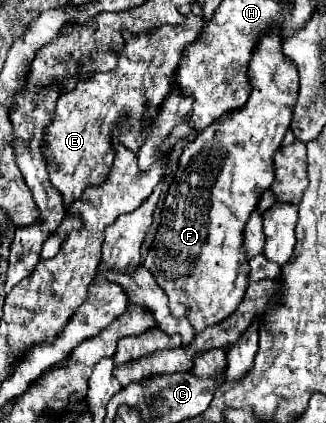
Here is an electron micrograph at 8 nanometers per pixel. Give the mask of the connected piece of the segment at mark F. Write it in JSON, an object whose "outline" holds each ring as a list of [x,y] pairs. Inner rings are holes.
{"outline":[[[269,30],[259,36],[255,44],[251,62],[249,62],[249,86],[251,94],[243,108],[235,112],[223,114],[217,122],[207,126],[203,132],[191,140],[179,158],[179,168],[169,186],[161,222],[155,234],[155,242],[149,248],[149,256],[143,266],[151,270],[155,280],[169,280],[163,284],[163,290],[169,298],[169,310],[173,316],[189,318],[195,334],[201,334],[207,326],[213,326],[225,320],[233,310],[237,310],[245,290],[249,286],[249,266],[245,258],[245,250],[241,250],[241,230],[255,210],[261,194],[273,184],[273,154],[279,150],[281,140],[291,124],[293,106],[297,102],[299,92],[299,76],[297,68],[281,50],[281,34],[279,30]]]}

